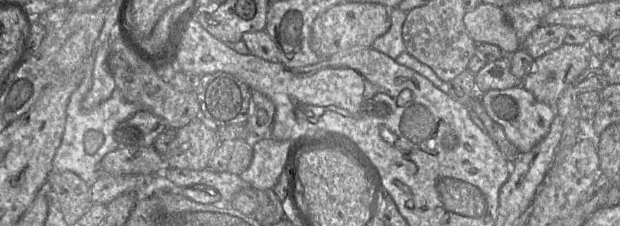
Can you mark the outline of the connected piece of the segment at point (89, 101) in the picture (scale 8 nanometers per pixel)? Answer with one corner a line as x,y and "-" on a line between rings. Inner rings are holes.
109,42
98,48
92,72
92,86
82,100
85,111
93,110
107,100
116,87
114,78
108,66

